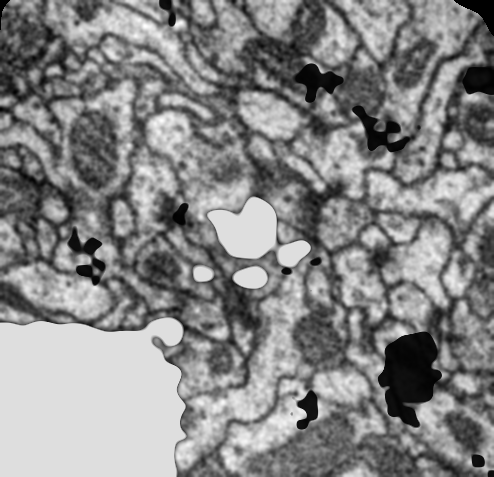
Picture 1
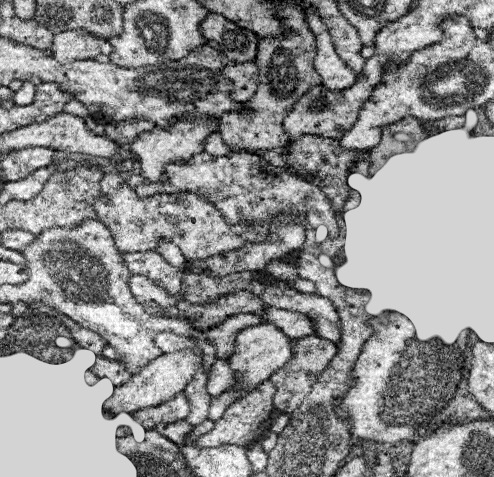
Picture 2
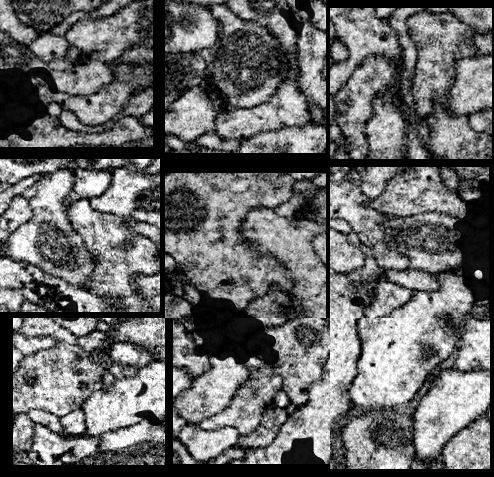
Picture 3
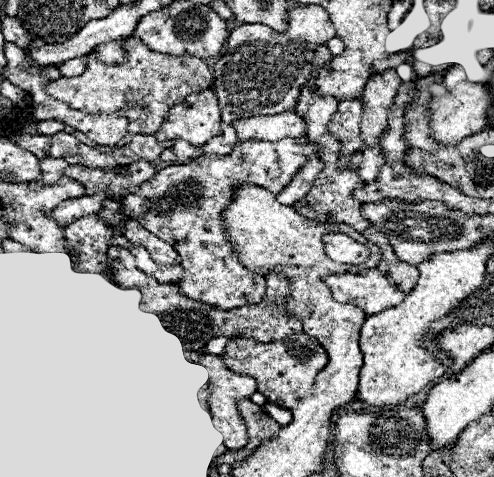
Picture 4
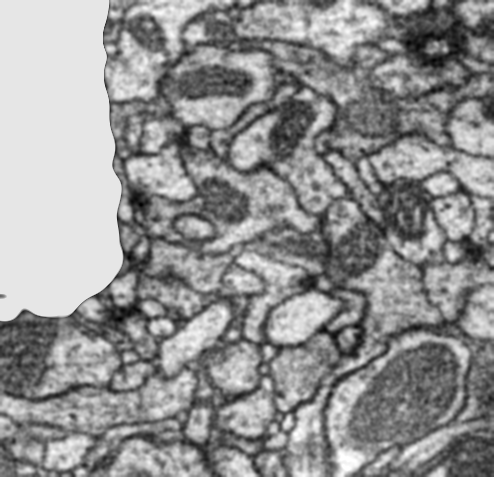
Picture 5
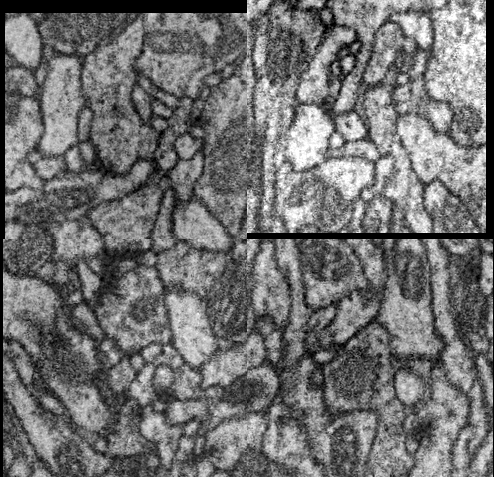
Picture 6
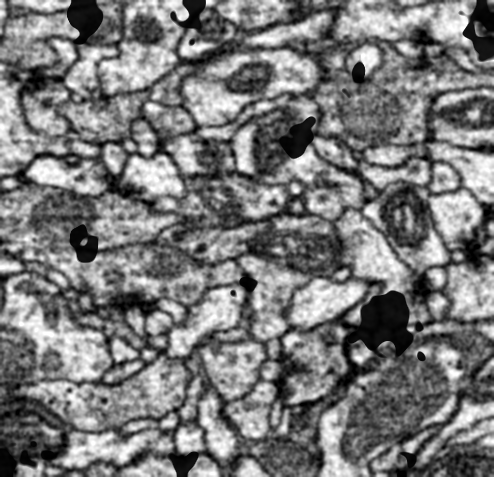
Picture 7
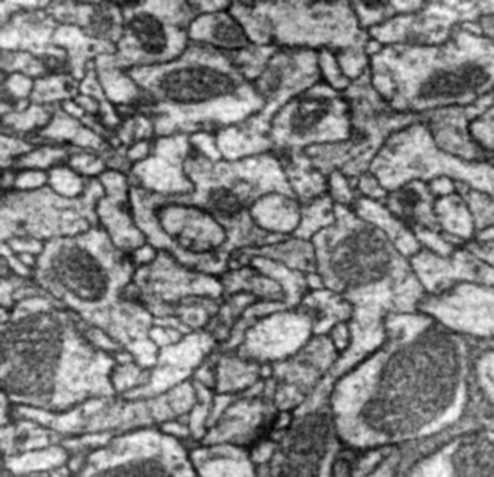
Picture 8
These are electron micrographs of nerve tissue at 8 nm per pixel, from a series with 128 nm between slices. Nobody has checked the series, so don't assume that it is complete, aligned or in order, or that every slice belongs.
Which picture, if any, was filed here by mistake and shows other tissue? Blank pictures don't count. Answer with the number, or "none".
none

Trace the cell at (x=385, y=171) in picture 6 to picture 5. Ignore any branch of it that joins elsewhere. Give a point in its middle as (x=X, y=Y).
(x=158, y=130)

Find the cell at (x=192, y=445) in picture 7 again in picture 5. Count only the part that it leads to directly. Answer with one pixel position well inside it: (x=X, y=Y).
(x=197, y=431)

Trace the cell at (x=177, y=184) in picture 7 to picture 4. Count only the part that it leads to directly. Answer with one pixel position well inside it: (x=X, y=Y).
(x=197, y=120)

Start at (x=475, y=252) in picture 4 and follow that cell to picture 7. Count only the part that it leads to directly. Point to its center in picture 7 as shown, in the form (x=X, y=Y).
(x=416, y=388)

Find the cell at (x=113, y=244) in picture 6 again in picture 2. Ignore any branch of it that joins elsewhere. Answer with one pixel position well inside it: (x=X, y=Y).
(x=222, y=378)

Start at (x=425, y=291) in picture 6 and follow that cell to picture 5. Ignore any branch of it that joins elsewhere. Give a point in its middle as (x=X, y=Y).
(x=213, y=88)

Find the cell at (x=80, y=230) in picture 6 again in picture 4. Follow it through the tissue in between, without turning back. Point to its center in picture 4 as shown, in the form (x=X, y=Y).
(x=227, y=388)

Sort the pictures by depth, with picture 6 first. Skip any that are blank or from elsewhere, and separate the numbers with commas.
6, 7, 5, 8, 2, 1, 3, 4

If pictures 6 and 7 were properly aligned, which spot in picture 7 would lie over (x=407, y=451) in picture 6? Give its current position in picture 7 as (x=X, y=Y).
(x=438, y=51)

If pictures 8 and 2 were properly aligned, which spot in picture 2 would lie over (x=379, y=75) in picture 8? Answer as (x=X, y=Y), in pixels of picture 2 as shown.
(x=379, y=75)

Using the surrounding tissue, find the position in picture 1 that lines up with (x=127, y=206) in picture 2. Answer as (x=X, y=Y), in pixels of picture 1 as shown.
(x=174, y=138)

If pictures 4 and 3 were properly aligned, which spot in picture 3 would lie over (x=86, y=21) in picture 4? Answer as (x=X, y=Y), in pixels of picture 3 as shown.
(x=74, y=9)

